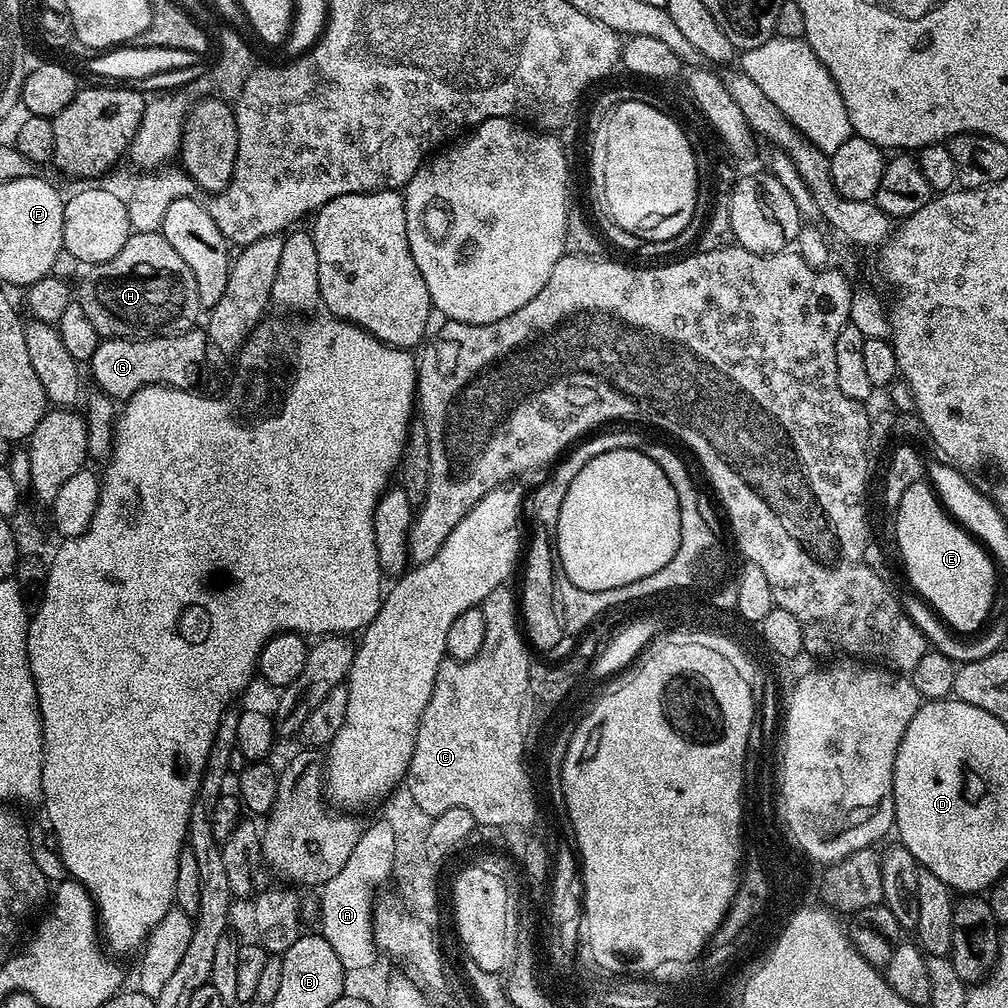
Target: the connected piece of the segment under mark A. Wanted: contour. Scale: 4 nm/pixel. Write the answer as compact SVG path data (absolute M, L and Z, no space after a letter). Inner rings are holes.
M383 820L368 825L361 831L358 844L342 870L321 887L321 935L334 947L345 970L369 966L378 960L378 949L373 938L372 887L391 879L395 840L392 829Z

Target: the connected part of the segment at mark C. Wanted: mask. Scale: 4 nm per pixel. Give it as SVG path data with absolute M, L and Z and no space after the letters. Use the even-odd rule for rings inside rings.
M501 586L486 597L482 605L486 618L486 642L482 642L482 650L469 660L445 658L442 661L430 702L426 702L426 710L420 719L414 754L408 763L406 787L422 810L432 817L442 814L442 810L454 810L454 806L482 812L484 788L498 788L502 786L502 778L522 776L516 764L520 756L520 732L534 722L534 701L528 691L530 657L520 633L522 620L518 615L518 596L510 589Z

